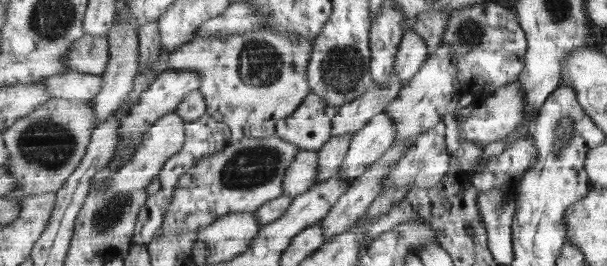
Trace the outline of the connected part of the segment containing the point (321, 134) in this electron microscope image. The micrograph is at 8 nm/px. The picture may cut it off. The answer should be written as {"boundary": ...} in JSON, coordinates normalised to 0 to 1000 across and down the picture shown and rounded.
{"boundary":[[[512,346],[479,440],[460,455],[456,504],[494,568],[526,571],[549,515],[549,447],[558,410]]]}

